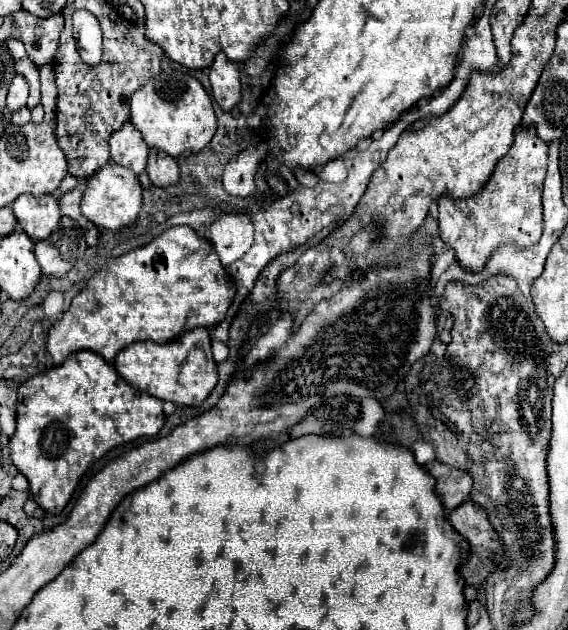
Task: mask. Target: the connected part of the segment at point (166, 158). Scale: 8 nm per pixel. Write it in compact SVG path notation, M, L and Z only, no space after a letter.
M151 149L149 161L147 161L147 175L155 187L167 187L175 185L179 181L179 165L171 155L165 155L163 151Z

